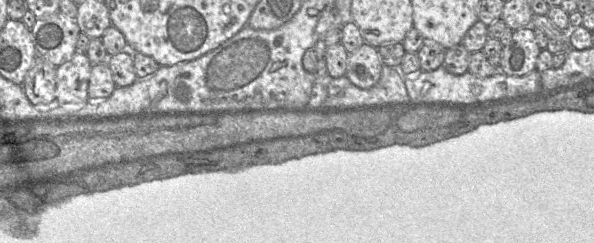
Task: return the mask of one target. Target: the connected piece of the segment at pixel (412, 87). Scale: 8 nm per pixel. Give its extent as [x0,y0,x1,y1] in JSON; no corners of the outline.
[394,65,541,102]

